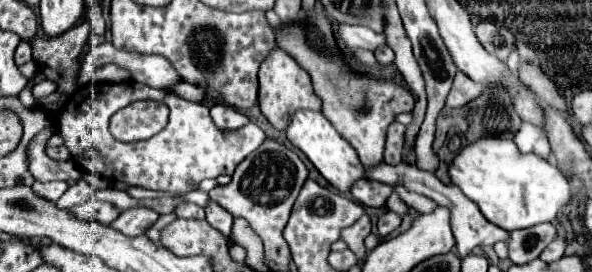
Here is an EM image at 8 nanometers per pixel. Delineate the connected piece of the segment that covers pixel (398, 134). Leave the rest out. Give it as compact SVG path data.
M393 121L389 125L387 143L385 143L385 163L397 165L401 161L403 141L405 141L405 125L401 125L399 121Z

